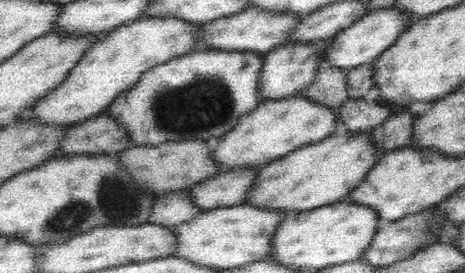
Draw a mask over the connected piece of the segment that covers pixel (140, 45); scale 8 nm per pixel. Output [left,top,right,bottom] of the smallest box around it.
[19,17,203,126]

